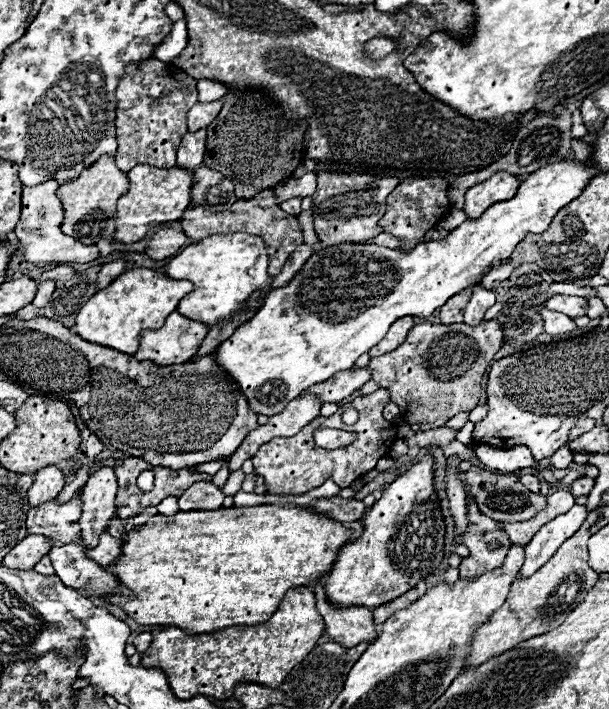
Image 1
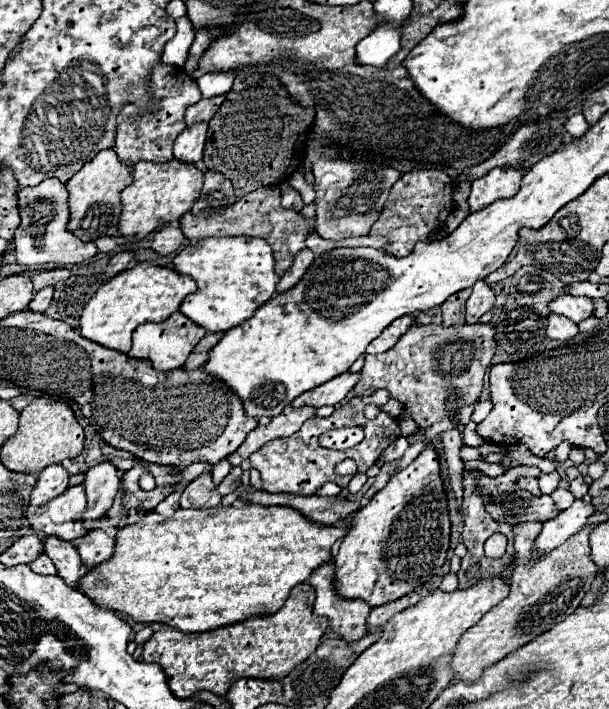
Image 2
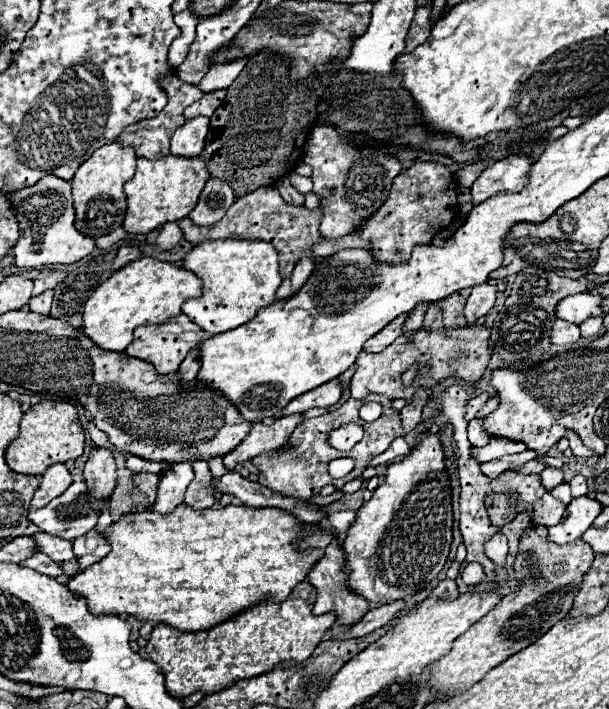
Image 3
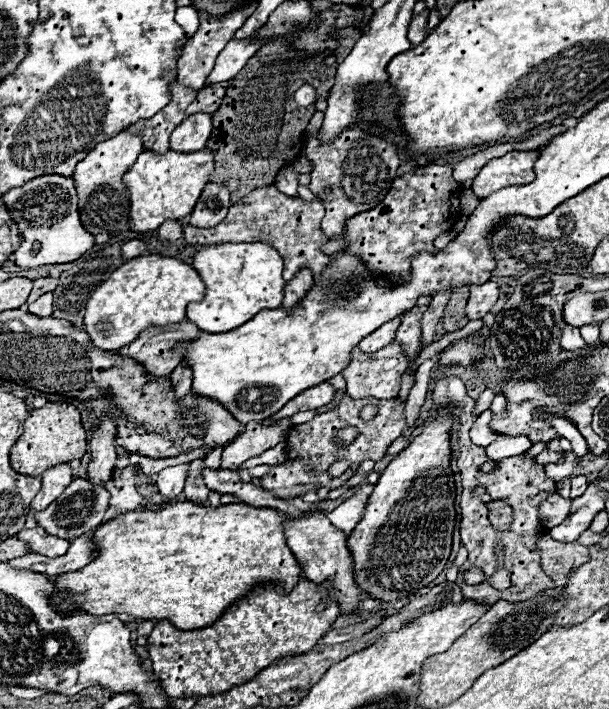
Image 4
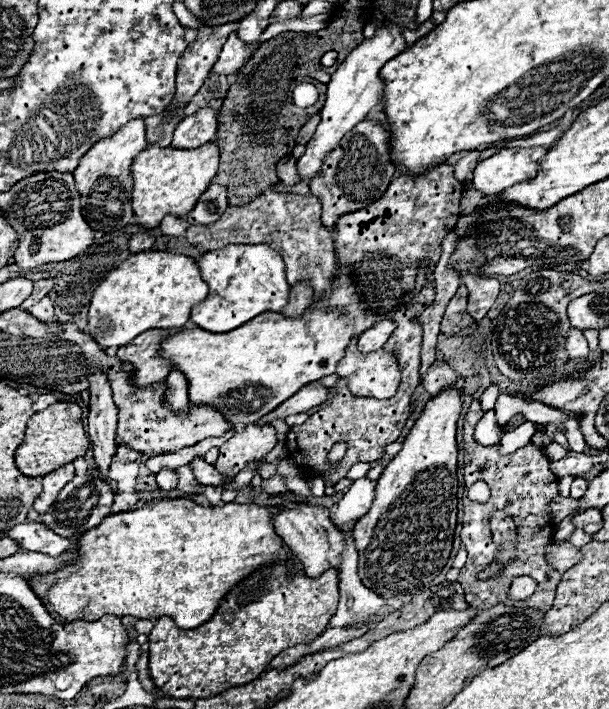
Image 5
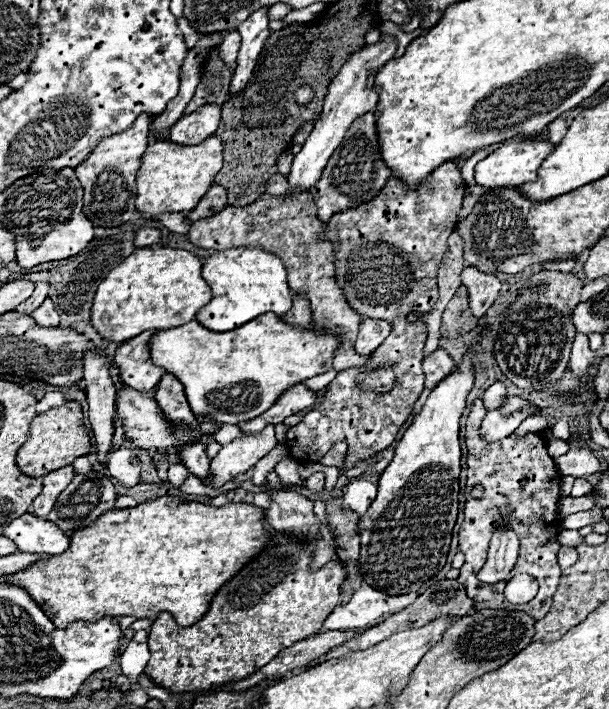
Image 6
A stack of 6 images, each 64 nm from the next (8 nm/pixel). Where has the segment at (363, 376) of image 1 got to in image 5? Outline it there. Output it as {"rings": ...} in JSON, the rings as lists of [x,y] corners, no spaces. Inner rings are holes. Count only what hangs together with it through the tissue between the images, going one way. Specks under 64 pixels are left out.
{"rings":[[[308,384],[308,386],[300,388],[296,394],[292,394],[288,400],[284,400],[278,408],[274,408],[266,416],[262,416],[256,422],[256,426],[264,426],[264,424],[270,424],[272,420],[284,420],[286,416],[306,412],[306,410],[322,404],[326,398],[328,398],[328,388],[324,388],[320,384]]]}

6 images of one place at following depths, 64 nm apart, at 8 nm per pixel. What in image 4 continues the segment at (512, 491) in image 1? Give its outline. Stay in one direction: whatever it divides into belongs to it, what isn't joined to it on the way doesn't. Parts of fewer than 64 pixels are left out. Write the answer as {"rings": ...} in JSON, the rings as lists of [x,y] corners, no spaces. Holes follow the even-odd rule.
{"rings":[[[558,494],[544,500],[544,504],[540,504],[540,516],[544,516],[544,526],[554,528],[556,524],[560,524],[568,516],[570,506],[572,506],[572,500],[562,498]],[[490,502],[490,520],[498,530],[500,526],[504,526],[502,522],[512,522],[512,508],[508,508],[508,504],[504,502]]]}

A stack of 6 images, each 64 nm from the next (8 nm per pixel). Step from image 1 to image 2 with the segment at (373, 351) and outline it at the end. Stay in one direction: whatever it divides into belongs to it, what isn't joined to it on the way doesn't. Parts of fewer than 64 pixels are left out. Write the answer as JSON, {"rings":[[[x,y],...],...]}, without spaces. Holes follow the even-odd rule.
{"rings":[[[400,316],[398,320],[394,320],[376,340],[372,340],[368,344],[366,354],[382,354],[382,352],[390,350],[398,342],[398,338],[412,326],[412,322],[414,322],[412,316]]]}

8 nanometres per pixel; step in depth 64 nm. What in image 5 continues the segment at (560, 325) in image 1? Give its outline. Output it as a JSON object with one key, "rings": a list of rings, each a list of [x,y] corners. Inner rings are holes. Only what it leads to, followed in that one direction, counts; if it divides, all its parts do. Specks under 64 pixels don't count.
{"rings":[[[572,328],[570,336],[568,336],[568,340],[566,340],[566,350],[568,350],[570,358],[574,358],[574,360],[580,360],[580,358],[588,358],[590,350],[588,350],[586,338],[584,338],[584,334],[582,334],[580,330]]]}

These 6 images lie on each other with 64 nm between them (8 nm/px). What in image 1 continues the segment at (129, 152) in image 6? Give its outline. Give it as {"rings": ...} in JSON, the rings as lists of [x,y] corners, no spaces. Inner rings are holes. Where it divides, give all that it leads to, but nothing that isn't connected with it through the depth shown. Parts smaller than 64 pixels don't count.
{"rings":[[[100,156],[92,166],[84,168],[76,180],[70,180],[60,186],[60,200],[64,206],[64,222],[62,232],[80,240],[82,244],[96,244],[102,238],[114,236],[114,220],[116,220],[116,202],[128,190],[130,182],[126,172],[116,168],[112,156]]]}

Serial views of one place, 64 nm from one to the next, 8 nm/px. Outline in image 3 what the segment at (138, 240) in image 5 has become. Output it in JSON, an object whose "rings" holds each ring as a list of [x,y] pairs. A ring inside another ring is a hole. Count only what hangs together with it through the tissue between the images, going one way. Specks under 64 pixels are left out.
{"rings":[[[122,246],[122,248],[118,250],[116,258],[114,258],[114,270],[126,266],[128,262],[132,262],[132,260],[136,260],[136,258],[140,258],[140,254],[142,254],[142,250],[140,250],[138,246]]]}

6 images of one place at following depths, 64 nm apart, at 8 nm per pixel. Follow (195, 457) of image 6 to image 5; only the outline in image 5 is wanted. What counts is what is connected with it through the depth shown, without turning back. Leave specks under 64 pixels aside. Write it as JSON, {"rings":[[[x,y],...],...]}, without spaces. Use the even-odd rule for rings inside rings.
{"rings":[[[194,458],[192,462],[190,462],[190,466],[192,466],[192,472],[194,472],[194,476],[196,476],[196,480],[200,482],[200,484],[204,484],[204,486],[224,486],[224,484],[228,484],[228,480],[224,480],[222,476],[220,476],[220,472],[216,472],[216,468],[212,466],[212,464],[208,464],[204,458]]]}

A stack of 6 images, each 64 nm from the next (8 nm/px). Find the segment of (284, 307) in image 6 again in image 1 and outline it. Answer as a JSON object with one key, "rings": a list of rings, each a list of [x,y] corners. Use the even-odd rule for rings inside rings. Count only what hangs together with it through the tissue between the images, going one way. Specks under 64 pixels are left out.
{"rings":[[[226,234],[226,236],[208,236],[198,244],[186,246],[178,256],[174,256],[166,274],[176,280],[190,280],[194,290],[184,296],[178,304],[178,312],[190,320],[198,320],[208,328],[234,320],[236,312],[240,312],[246,300],[254,292],[270,292],[272,276],[268,274],[268,250],[260,236],[252,234]]]}

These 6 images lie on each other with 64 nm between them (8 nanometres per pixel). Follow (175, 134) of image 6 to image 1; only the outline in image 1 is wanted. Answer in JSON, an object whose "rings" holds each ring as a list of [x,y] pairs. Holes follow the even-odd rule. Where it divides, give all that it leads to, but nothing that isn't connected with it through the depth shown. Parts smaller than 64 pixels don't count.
{"rings":[[[200,128],[196,132],[186,132],[178,150],[176,150],[178,164],[182,168],[192,168],[194,170],[202,162],[204,148],[206,148],[206,128]]]}

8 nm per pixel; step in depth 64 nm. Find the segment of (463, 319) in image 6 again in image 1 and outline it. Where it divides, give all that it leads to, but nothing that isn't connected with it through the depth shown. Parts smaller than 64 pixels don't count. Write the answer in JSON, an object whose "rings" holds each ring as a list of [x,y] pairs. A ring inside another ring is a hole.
{"rings":[[[466,288],[464,292],[452,296],[452,298],[440,308],[440,320],[442,320],[442,324],[462,322],[462,312],[464,312],[470,296],[472,296],[472,288]]]}

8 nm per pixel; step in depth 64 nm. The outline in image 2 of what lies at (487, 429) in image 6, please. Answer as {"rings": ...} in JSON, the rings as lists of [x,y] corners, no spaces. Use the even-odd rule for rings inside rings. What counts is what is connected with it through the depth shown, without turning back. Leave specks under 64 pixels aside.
{"rings":[[[470,420],[470,422],[466,424],[466,428],[464,428],[464,444],[466,444],[466,446],[474,446],[474,448],[486,444],[486,440],[476,434],[476,422],[472,422],[472,420]]]}

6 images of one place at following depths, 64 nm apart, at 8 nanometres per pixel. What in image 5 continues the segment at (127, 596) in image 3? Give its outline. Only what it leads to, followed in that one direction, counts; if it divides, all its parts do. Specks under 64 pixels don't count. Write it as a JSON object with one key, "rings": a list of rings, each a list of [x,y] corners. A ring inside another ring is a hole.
{"rings":[[[162,498],[160,502],[146,502],[142,508],[136,510],[128,510],[128,512],[116,512],[106,516],[96,528],[90,528],[88,532],[84,532],[82,536],[78,536],[76,540],[76,562],[74,564],[66,564],[62,568],[58,568],[56,572],[46,572],[46,574],[34,574],[28,578],[34,594],[42,600],[42,604],[46,606],[46,610],[50,612],[52,618],[56,618],[60,624],[72,622],[76,618],[84,618],[88,622],[96,622],[98,618],[102,618],[104,614],[114,614],[114,616],[134,616],[134,618],[160,618],[160,616],[170,616],[178,628],[190,630],[196,628],[200,624],[204,624],[206,620],[210,620],[212,612],[216,612],[214,608],[218,608],[224,592],[228,592],[228,588],[232,588],[232,584],[240,582],[244,576],[248,576],[248,572],[254,572],[254,568],[260,568],[260,564],[268,564],[268,560],[284,560],[284,556],[288,556],[288,552],[284,550],[284,542],[282,538],[276,534],[274,526],[272,526],[272,512],[268,508],[256,506],[256,504],[224,504],[224,506],[200,506],[188,498]]]}

